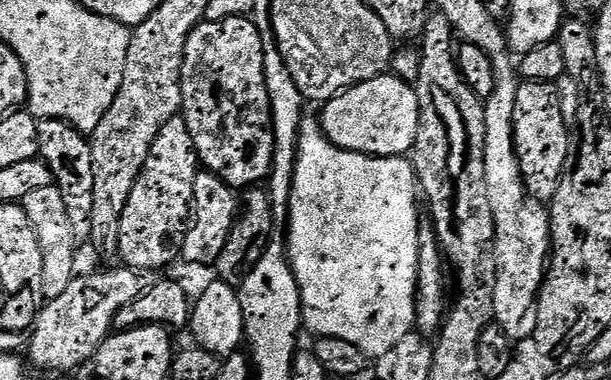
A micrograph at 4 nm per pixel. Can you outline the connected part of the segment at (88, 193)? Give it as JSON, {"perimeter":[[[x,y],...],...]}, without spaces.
{"perimeter":[[[41,119],[36,128],[38,158],[48,167],[54,186],[68,206],[72,234],[76,237],[87,236],[92,209],[92,149],[89,140],[62,119]]]}

